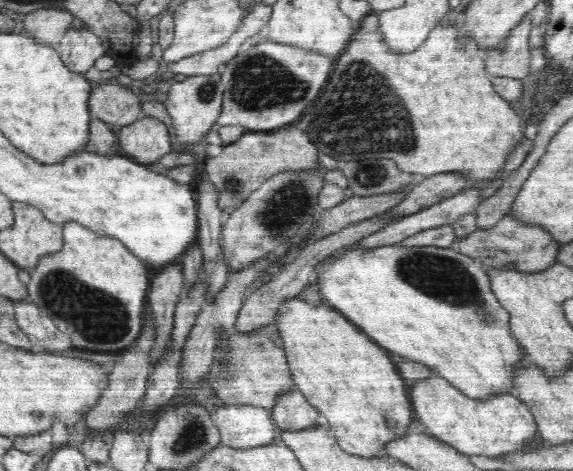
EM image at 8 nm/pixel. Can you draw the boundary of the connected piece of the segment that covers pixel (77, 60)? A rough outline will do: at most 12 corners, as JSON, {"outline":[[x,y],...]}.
{"outline":[[88,29],[68,30],[59,57],[84,74],[105,55]]}

